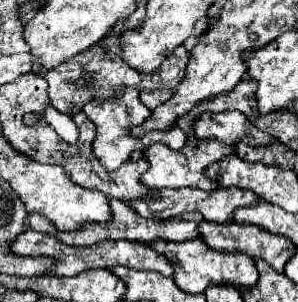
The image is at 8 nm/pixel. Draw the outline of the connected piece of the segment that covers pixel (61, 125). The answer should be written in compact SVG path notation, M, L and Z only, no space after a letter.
M49 105L47 111L45 111L45 119L47 119L47 123L57 131L57 135L59 135L63 141L67 141L67 143L75 143L75 141L77 141L79 129L77 129L77 125L73 123L71 117L59 113L53 105Z

